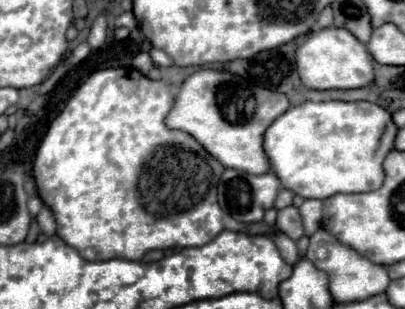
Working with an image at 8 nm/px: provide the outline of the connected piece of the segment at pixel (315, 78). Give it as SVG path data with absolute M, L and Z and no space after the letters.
M324 28L308 34L302 46L296 50L296 68L300 80L312 90L350 90L364 88L374 80L374 62L366 52L366 46L344 28Z

